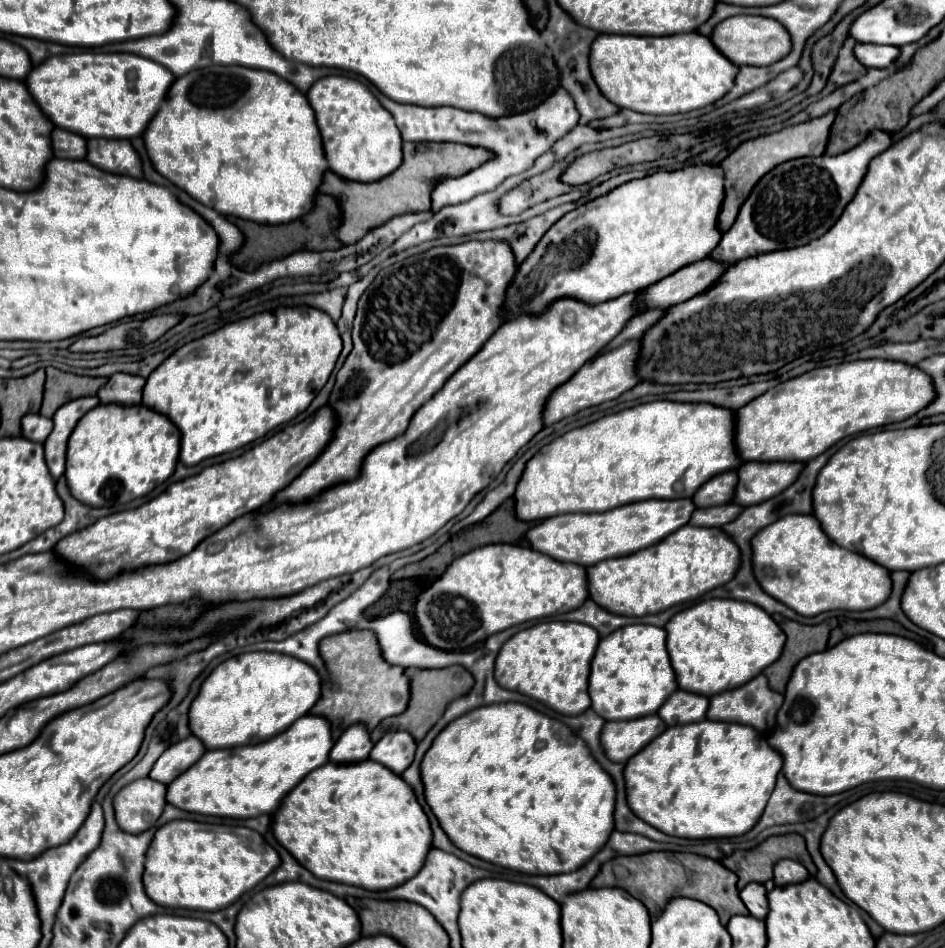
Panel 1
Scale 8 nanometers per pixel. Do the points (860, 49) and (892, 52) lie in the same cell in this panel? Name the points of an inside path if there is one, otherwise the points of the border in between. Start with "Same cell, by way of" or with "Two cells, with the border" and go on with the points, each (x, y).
Same cell, by way of (876, 50)

